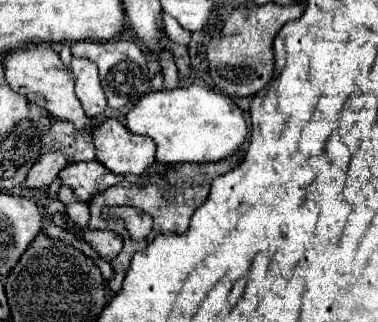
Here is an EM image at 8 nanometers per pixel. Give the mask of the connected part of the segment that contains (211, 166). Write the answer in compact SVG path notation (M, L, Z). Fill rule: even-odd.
M245 149L239 151L239 155L233 155L231 159L223 159L219 163L183 163L183 165L177 165L175 171L167 171L167 173L157 173L155 179L149 183L149 185L131 185L129 181L123 181L119 187L109 187L107 191L103 191L103 195L97 195L93 201L91 201L91 219L89 219L89 229L109 229L109 231L115 231L123 237L123 251L117 255L117 259L111 263L113 269L115 269L115 277L113 281L109 283L109 287L117 293L123 285L123 279L127 275L127 269L129 269L129 263L131 263L131 257L135 251L143 249L149 241L153 241L157 235L161 233L185 233L189 229L189 219L193 215L193 211L207 199L209 195L209 185L211 181L217 177L217 175L223 175L227 171L231 171L243 157ZM115 201L125 201L133 207L139 207L143 209L145 213L149 213L153 217L153 231L149 233L149 237L145 241L133 241L129 239L129 231L125 227L121 227L121 219L113 217L113 219L103 219L101 217L101 207L105 207L107 203L115 203Z

